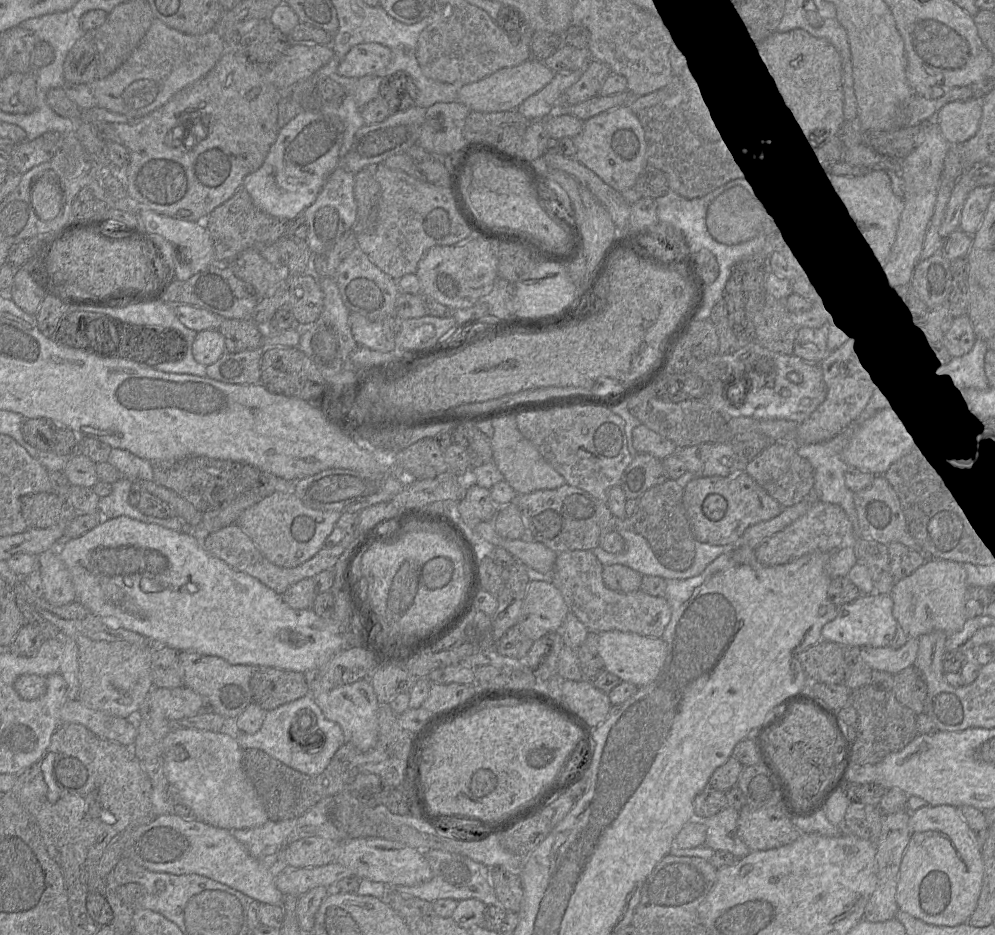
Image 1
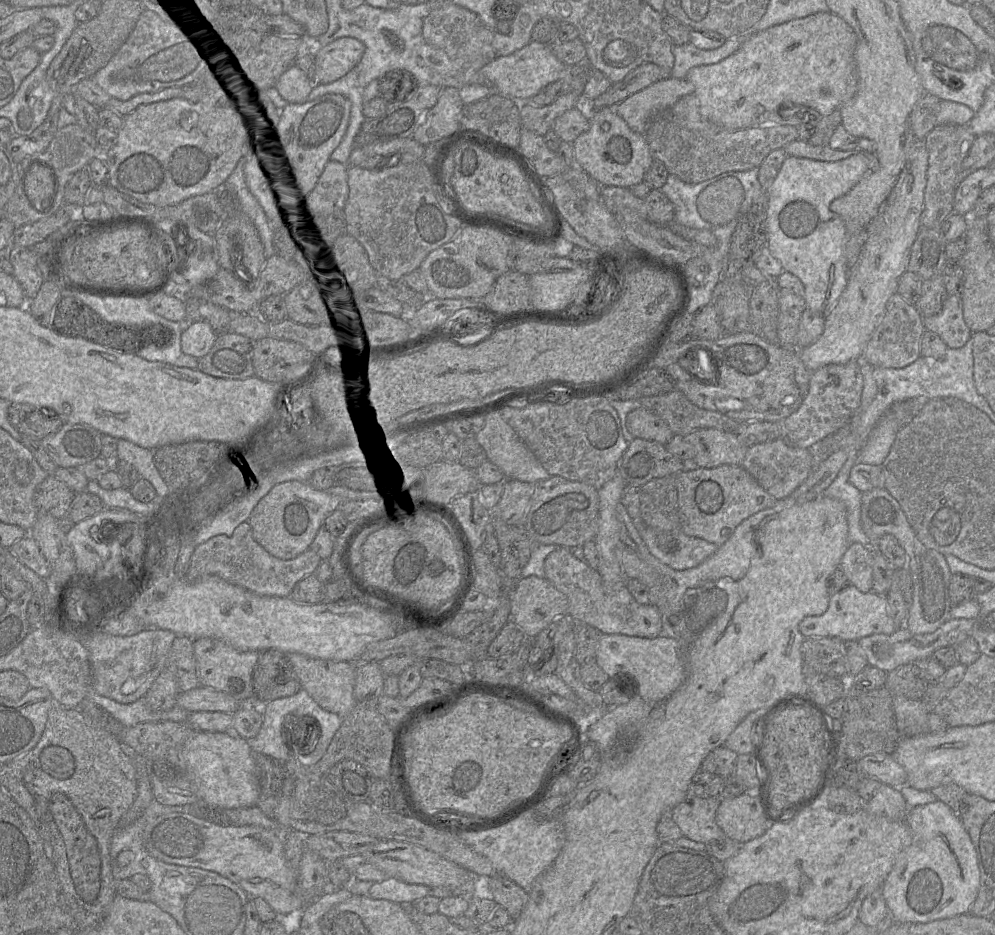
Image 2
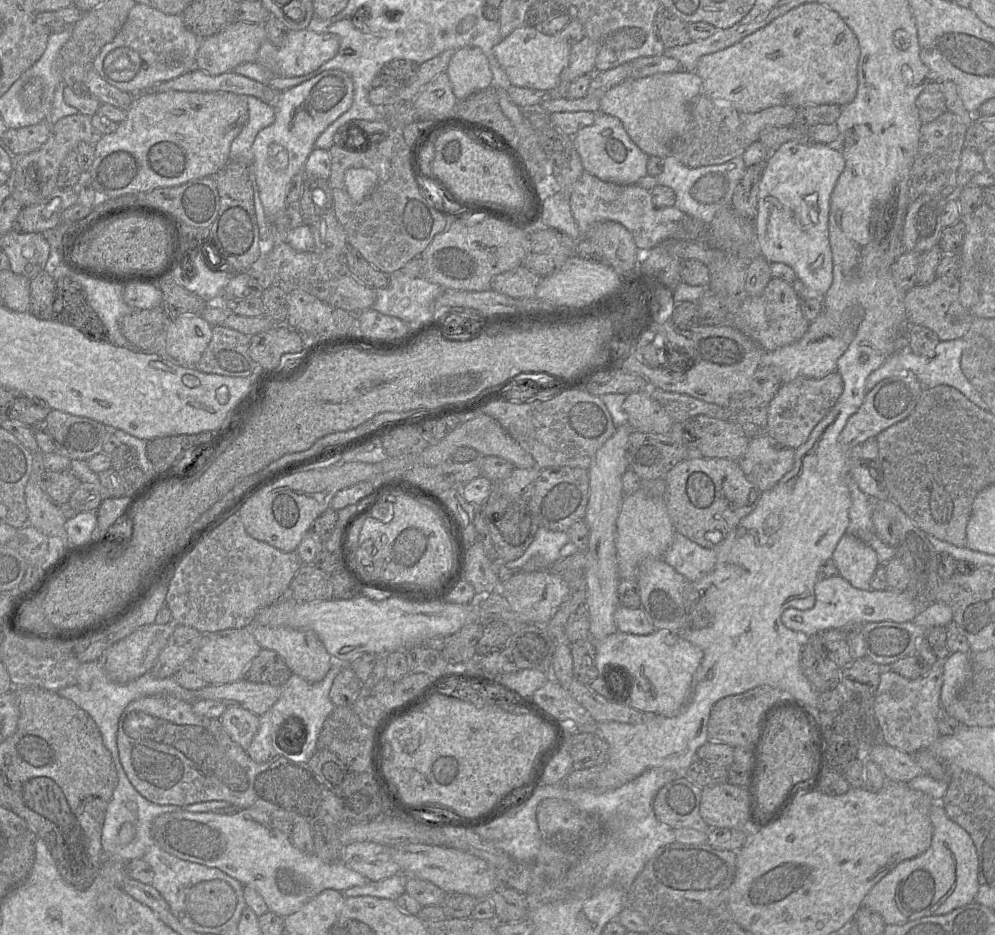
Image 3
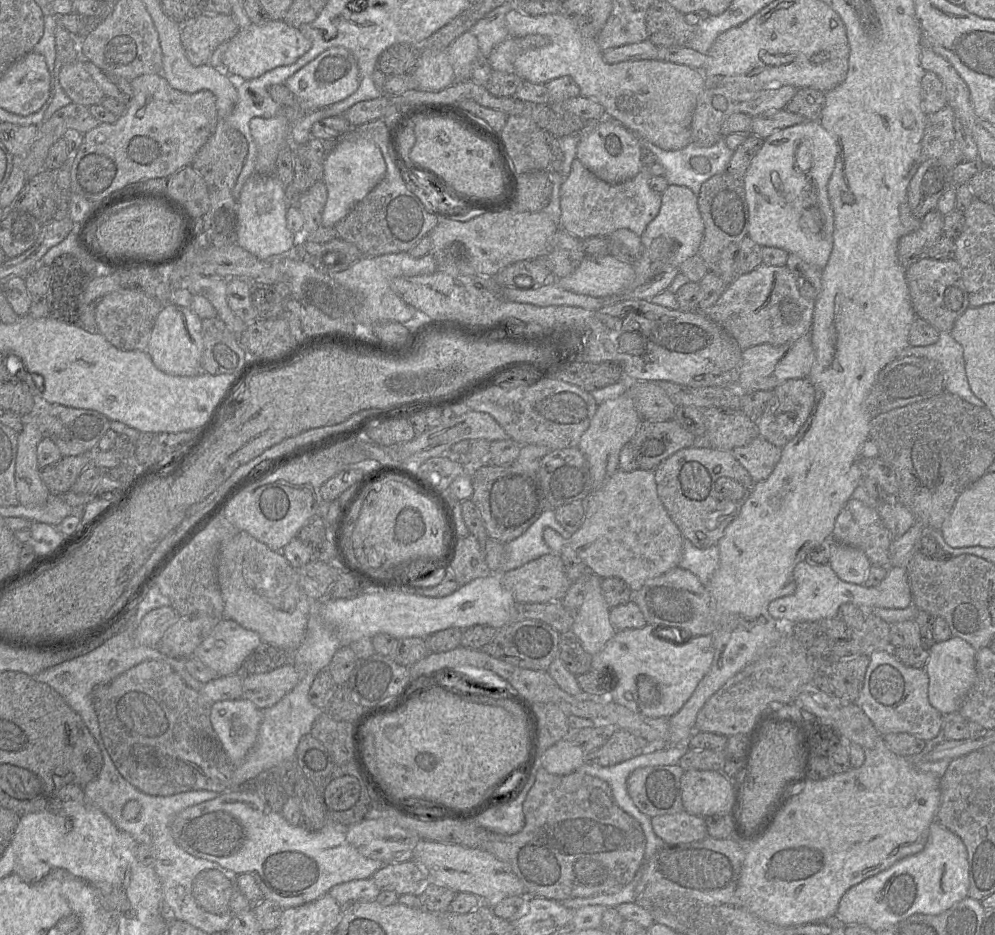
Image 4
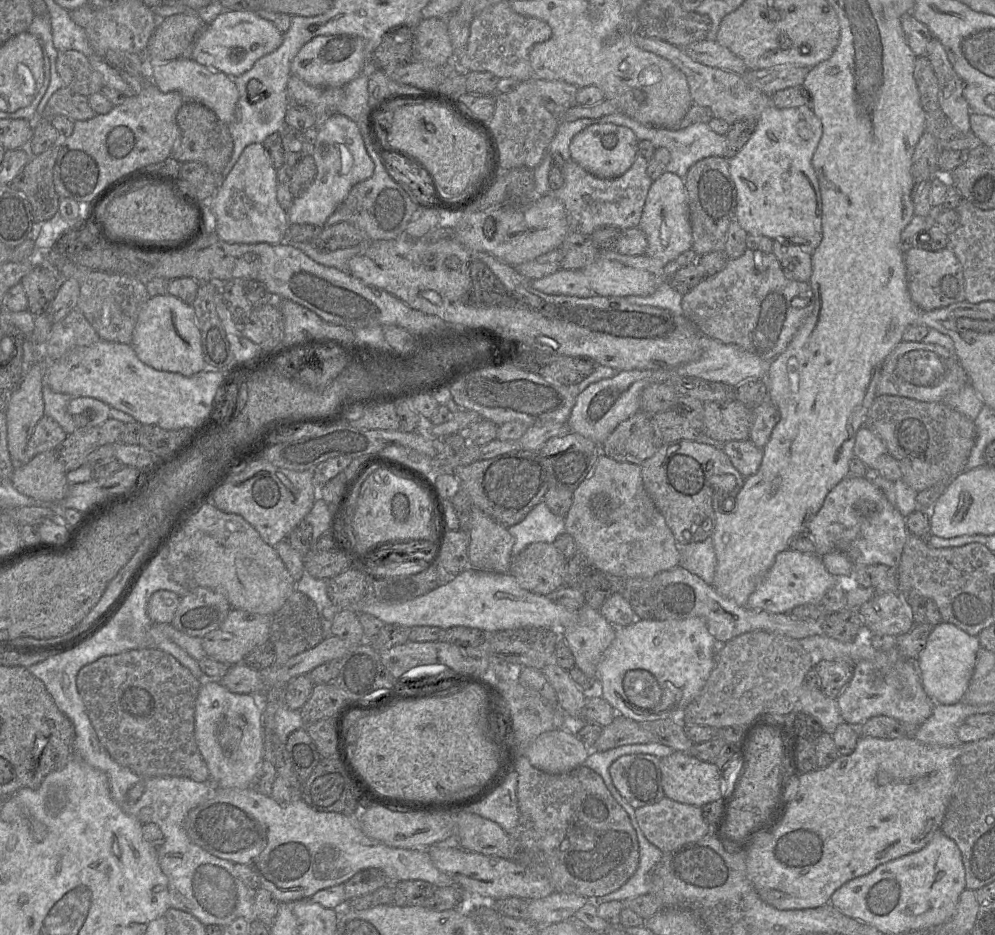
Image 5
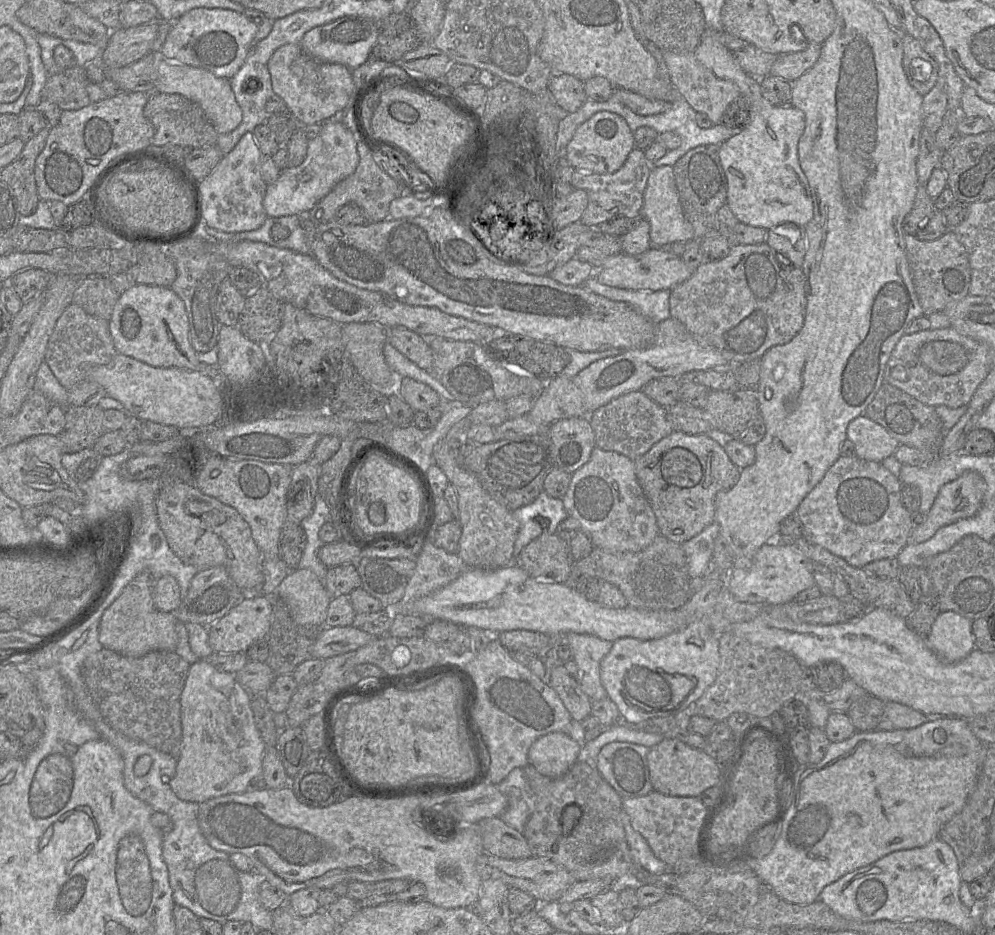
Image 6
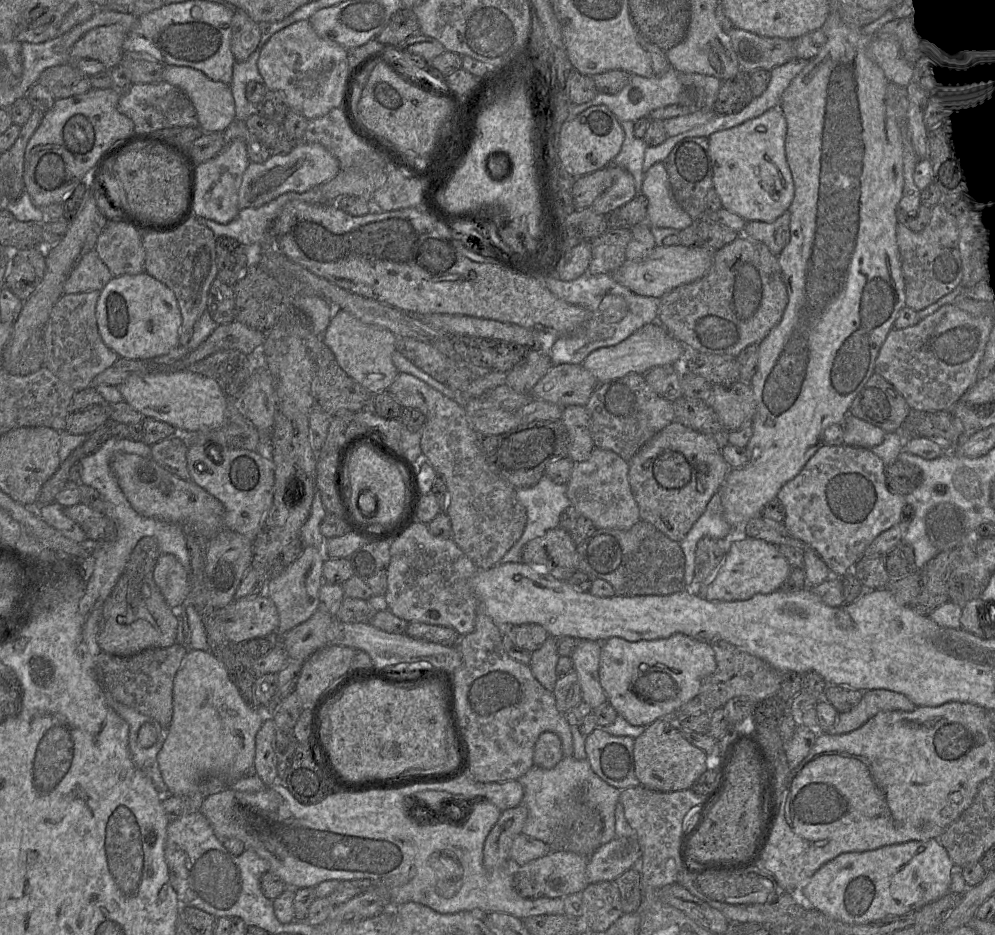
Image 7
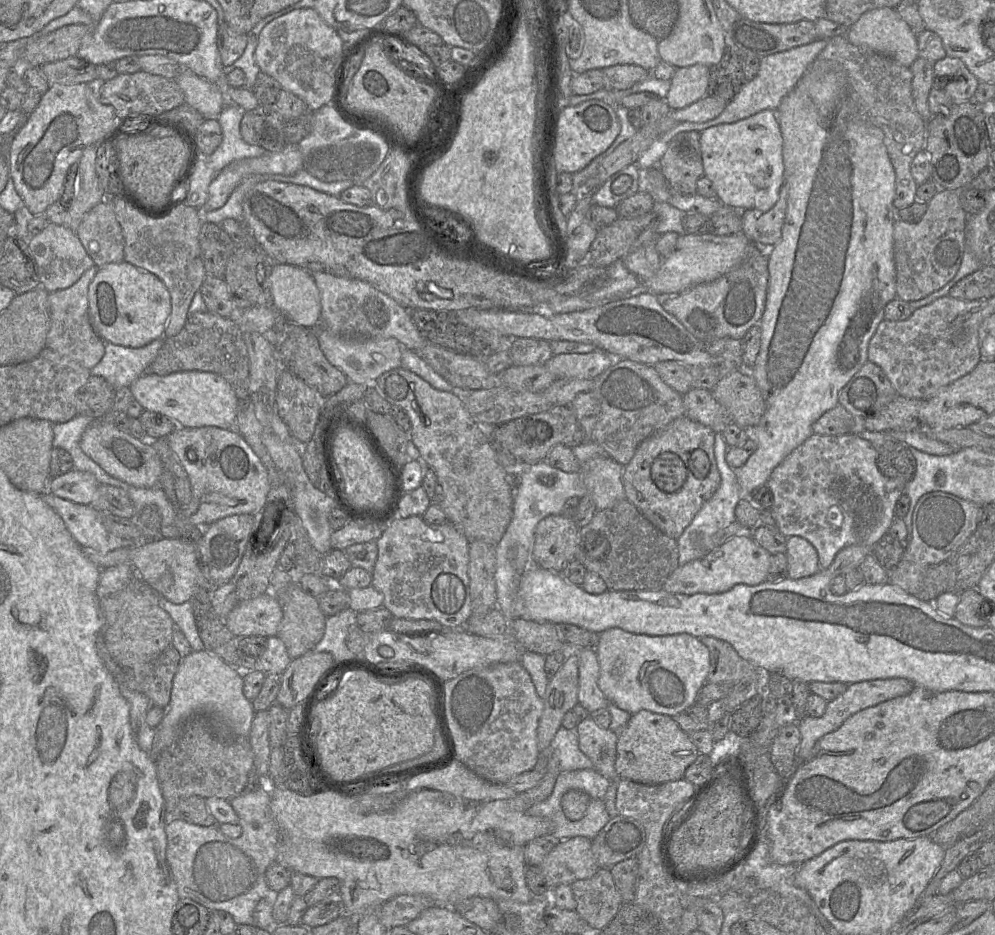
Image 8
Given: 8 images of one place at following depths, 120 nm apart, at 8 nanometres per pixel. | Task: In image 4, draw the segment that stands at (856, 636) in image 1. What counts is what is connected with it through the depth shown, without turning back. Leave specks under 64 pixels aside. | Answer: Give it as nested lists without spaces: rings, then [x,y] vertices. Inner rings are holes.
[[[804,560],[795,566],[793,579],[796,584],[794,594],[777,598],[768,605],[769,614],[776,620],[790,623],[822,622],[825,619],[835,618],[839,607],[845,603],[855,605],[865,615],[872,614],[873,608],[904,609],[913,603],[907,572],[901,567],[888,568],[880,584],[865,587],[842,581],[829,565],[813,564]]]

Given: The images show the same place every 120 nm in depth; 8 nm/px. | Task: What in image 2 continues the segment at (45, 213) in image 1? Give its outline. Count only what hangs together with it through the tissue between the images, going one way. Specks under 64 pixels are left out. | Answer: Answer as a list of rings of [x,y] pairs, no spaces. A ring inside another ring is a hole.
[[[34,163],[26,176],[26,194],[39,211],[50,208],[55,191],[55,177],[45,163]]]

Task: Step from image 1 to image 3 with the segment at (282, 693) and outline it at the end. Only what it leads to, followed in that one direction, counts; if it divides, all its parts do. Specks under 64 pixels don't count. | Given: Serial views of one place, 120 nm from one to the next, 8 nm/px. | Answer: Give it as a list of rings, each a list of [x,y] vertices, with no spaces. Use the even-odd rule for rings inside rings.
[[[262,649],[245,671],[245,679],[254,683],[283,686],[292,675],[282,656],[274,650]]]

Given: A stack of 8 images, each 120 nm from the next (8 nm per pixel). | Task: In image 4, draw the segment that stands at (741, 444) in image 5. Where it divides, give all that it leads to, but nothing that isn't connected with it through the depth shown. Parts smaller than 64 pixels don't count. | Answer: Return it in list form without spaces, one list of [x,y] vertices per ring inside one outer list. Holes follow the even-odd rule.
[[[757,436],[745,446],[734,448],[731,453],[749,473],[755,483],[766,480],[781,458],[781,448]]]

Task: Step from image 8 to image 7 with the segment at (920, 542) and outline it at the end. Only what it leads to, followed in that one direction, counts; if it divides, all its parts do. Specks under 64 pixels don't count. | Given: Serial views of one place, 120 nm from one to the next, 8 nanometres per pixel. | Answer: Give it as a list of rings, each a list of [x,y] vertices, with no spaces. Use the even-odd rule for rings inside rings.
[[[939,504],[926,516],[926,532],[939,553],[957,547],[968,534],[963,512],[950,504]]]

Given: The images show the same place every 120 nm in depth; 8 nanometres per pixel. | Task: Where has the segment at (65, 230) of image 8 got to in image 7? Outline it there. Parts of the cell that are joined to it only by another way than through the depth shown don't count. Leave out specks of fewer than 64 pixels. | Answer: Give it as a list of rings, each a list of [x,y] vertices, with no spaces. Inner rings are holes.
[[[93,250],[83,255],[72,269],[63,290],[65,294],[100,292],[113,277],[109,268]]]

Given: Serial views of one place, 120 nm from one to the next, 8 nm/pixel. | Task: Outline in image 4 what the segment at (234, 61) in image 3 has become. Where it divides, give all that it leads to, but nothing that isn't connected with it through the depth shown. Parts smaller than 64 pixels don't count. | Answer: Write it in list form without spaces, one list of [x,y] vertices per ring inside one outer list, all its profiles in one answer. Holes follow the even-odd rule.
[[[203,13],[181,25],[181,41],[194,66],[208,64],[213,52],[240,30],[230,15]]]

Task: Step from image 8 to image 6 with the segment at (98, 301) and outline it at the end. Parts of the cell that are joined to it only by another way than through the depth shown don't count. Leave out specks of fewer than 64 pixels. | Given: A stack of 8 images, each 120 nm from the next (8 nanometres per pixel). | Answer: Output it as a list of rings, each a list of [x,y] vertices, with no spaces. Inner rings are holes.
[[[135,283],[121,293],[108,326],[118,353],[153,367],[197,371],[200,361],[189,339],[185,305],[170,288]]]

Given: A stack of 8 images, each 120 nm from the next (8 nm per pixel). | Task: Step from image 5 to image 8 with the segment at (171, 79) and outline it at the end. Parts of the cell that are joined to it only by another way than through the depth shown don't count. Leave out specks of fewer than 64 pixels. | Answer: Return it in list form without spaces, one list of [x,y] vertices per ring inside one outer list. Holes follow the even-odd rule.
[[[183,69],[174,80],[188,105],[195,108],[204,119],[218,119],[226,103],[215,84],[199,77],[189,69]]]

